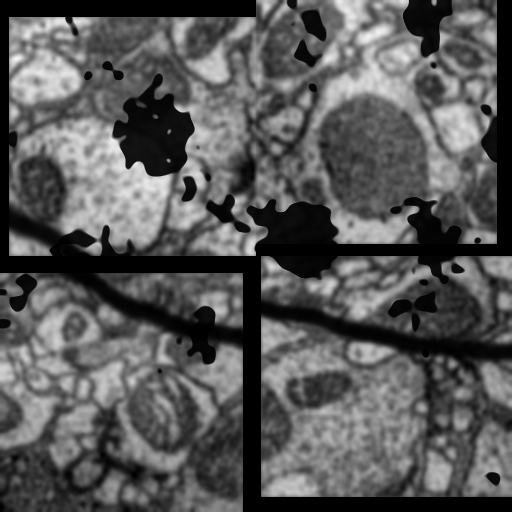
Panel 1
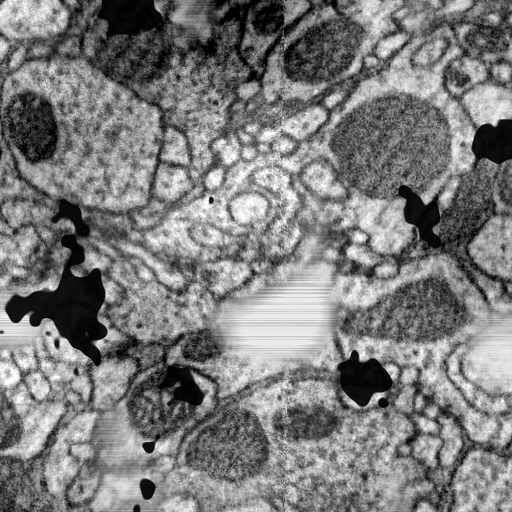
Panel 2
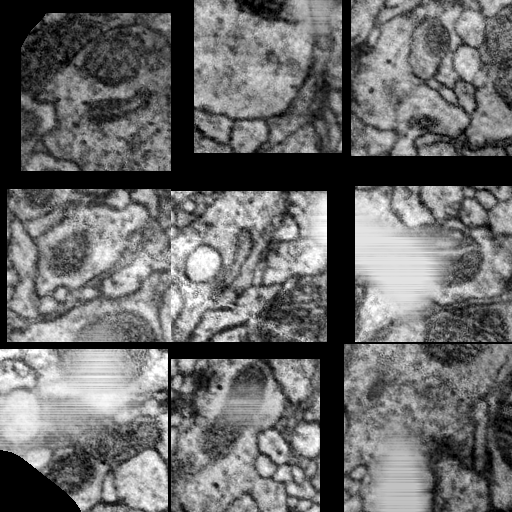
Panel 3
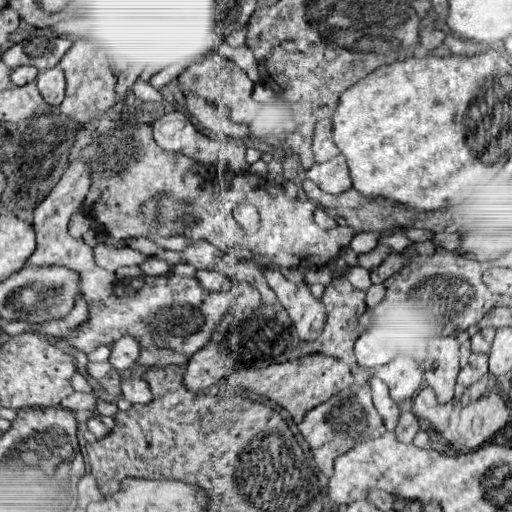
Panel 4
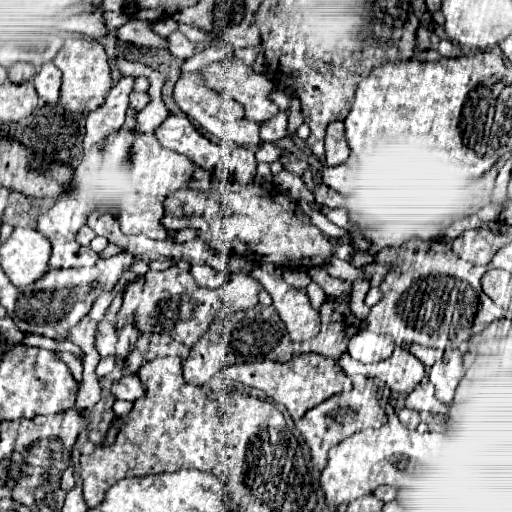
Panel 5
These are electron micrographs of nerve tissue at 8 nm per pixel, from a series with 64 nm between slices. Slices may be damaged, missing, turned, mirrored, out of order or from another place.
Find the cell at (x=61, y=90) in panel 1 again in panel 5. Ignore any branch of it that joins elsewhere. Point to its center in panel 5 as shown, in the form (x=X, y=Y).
(x=479, y=17)

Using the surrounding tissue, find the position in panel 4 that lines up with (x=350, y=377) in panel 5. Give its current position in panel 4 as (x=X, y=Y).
(x=352, y=379)

